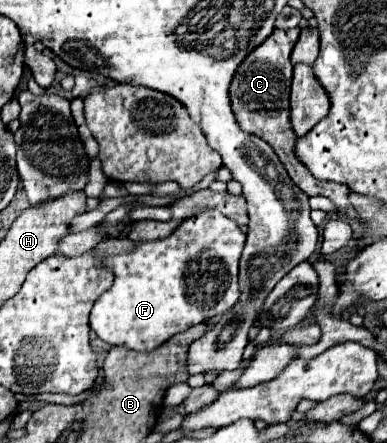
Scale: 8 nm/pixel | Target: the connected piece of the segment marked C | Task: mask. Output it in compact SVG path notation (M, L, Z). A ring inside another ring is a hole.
M300 27L294 29L276 29L262 45L258 45L238 67L232 85L230 85L230 99L232 99L232 109L236 113L236 119L240 127L248 133L256 133L262 137L266 143L272 145L272 149L278 153L282 165L286 167L290 179L306 193L306 195L324 195L328 197L334 205L338 215L362 221L356 213L356 209L348 201L348 187L340 183L330 183L330 181L318 181L314 175L302 165L302 161L294 153L294 145L298 137L292 133L290 125L290 83L292 83L292 63L290 63L290 53L298 41Z

